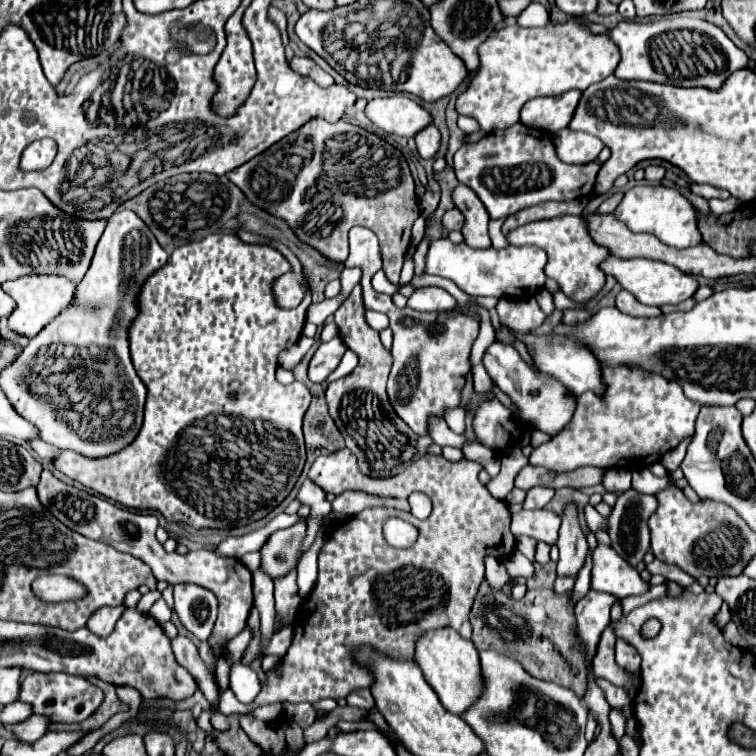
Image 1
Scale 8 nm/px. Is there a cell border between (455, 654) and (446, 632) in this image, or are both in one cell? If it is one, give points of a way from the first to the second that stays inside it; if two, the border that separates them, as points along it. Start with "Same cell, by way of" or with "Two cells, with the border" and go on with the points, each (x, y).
Same cell, by way of (444, 644)

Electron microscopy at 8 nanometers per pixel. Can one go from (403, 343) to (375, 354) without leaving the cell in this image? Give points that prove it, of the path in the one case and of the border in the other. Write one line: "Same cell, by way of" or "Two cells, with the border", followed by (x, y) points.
Two cells, with the border (391, 350), (393, 365), (387, 380), (388, 399), (398, 417), (409, 427)

